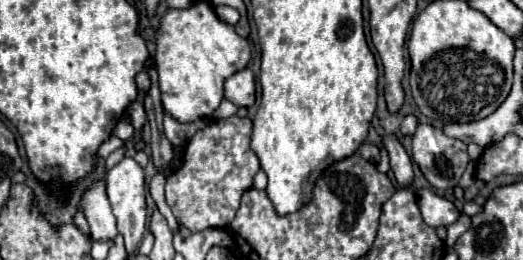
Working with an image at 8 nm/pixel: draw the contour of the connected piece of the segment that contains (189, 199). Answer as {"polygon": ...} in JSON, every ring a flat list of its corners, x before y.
{"polygon":[[232,115,210,123,192,137,182,167,166,181,166,201,178,223,200,231,206,227,224,227,234,219,242,193,252,187,252,179,260,169,260,161,250,149,250,135,252,121]]}

